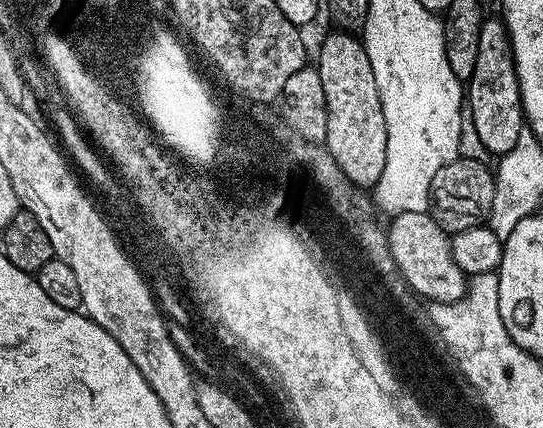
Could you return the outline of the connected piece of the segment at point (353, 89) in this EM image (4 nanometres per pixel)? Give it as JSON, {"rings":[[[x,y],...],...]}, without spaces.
{"rings":[[[332,31],[332,34],[325,39],[324,46],[320,49],[320,62],[315,62],[314,67],[322,79],[322,91],[326,91],[326,111],[328,112],[328,118],[326,119],[326,139],[323,144],[327,146],[330,155],[342,167],[346,178],[350,180],[353,186],[368,185],[368,187],[374,187],[378,183],[378,179],[382,179],[382,167],[386,167],[386,119],[382,115],[382,99],[378,95],[378,87],[374,83],[374,67],[370,67],[370,55],[366,55],[363,40],[354,33]]]}

